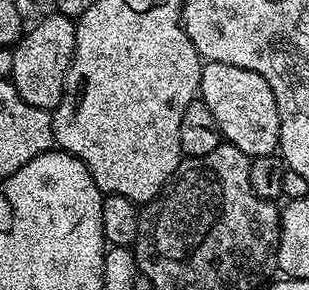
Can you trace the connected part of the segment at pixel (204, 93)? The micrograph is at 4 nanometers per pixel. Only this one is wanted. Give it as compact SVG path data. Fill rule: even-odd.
M207 62L201 72L198 97L207 105L209 112L213 112L220 135L230 145L241 148L243 154L254 159L266 154L274 155L278 151L281 120L277 100L273 96L273 88L269 88L257 72L224 62Z

